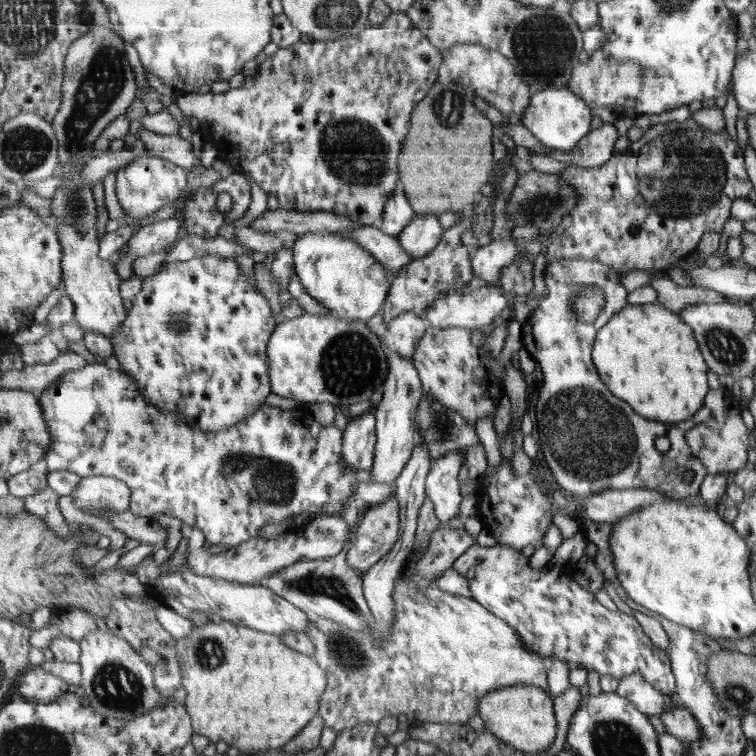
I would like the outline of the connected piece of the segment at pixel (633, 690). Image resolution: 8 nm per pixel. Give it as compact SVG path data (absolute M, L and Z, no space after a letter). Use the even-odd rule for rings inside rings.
M640 673L628 675L620 681L616 692L629 698L640 712L648 717L660 718L668 708L674 706L674 700L679 700L677 695L667 696L658 692ZM668 704L672 704L671 707Z

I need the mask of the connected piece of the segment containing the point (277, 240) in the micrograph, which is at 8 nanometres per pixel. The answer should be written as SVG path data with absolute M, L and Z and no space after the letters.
M250 226L238 227L235 232L238 241L257 252L274 254L281 248L293 248L299 236L290 231L277 233L261 233L252 230Z

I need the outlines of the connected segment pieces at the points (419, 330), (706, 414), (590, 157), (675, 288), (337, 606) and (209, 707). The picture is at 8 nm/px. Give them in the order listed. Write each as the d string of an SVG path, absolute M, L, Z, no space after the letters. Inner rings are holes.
M381 308L371 320L363 323L374 330L387 350L414 360L415 351L426 334L430 321L423 315L407 311L387 324L382 320L382 315Z
M569 258L547 263L543 274L545 295L537 310L522 326L522 345L535 356L543 372L543 386L535 408L539 432L536 440L557 484L581 503L587 497L609 489L642 486L651 490L662 489L674 495L681 492L687 492L688 497L697 495L697 486L702 484L707 473L703 464L693 456L687 432L709 420L711 412L707 407L699 408L691 420L677 423L649 420L609 390L594 363L592 352L597 334L628 304L629 293L621 284L622 272L598 261ZM593 284L605 291L607 304L593 325L585 325L573 308L573 295L579 285ZM661 436L670 441L670 448L665 453L657 450L657 438ZM667 457L675 460L676 466L668 479L660 484L653 474L661 470ZM689 470L693 472L693 482L685 484L683 475Z
M603 123L573 148L571 164L581 168L599 168L617 153L617 130L613 123Z
M668 271L661 272L650 283L659 296L657 302L671 312L680 313L693 303L721 303L725 298L718 292L699 286L681 286L671 280Z
M343 549L339 555L329 559L301 561L283 566L279 573L267 577L264 585L312 617L335 620L346 627L365 631L375 621L365 598L365 572L351 567L347 555L347 549Z
M227 620L223 622L212 621L193 625L188 638L177 640L177 650L179 650L179 658L181 658L181 688L186 691L185 706L188 709L189 715L192 717L192 725L197 735L207 737L212 743L222 740L230 747L236 747L246 755L253 755L275 748L281 750L281 748L285 747L295 736L300 735L300 732L312 723L320 712L320 703L328 688L327 674L314 657L291 648L283 642L282 636L261 632L249 626L236 626Z

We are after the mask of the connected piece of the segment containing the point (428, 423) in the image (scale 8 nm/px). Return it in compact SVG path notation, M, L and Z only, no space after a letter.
M431 397L421 399L416 422L418 434L427 444L434 462L455 453L455 450L463 448L467 452L471 446L479 444L475 426L471 426L467 418Z

